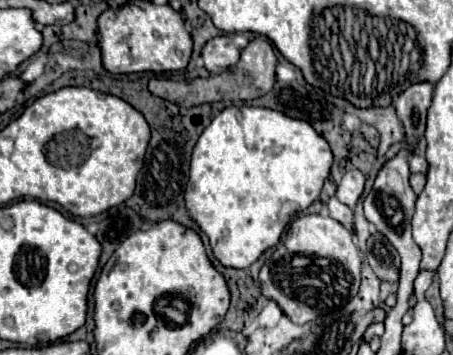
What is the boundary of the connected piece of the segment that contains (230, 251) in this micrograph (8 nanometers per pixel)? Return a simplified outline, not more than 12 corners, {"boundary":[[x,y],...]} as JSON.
{"boundary":[[228,106],[184,202],[226,268],[280,242],[330,176],[304,120]]}

